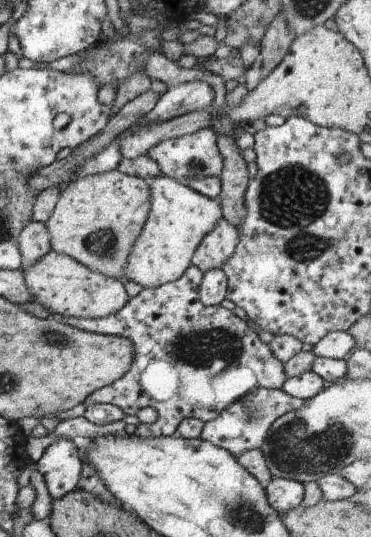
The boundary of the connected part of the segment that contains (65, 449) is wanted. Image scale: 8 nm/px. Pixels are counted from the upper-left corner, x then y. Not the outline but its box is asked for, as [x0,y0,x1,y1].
[38,440,82,500]

